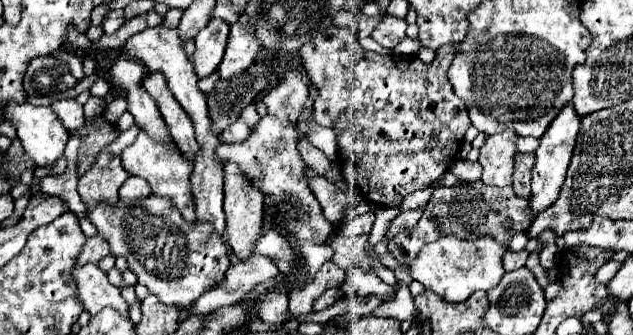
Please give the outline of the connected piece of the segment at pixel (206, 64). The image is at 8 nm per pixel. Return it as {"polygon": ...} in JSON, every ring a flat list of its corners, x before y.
{"polygon":[[211,19,195,37,195,53,191,63,197,77,207,77,217,71,229,37,229,25,221,19]]}

